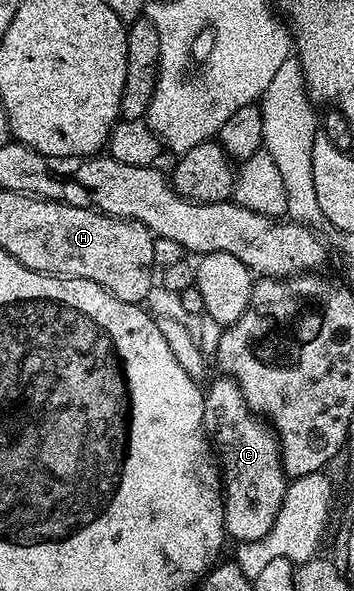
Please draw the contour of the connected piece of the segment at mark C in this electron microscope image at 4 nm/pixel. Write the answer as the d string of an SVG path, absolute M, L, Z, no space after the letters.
M218 377L206 384L203 397L203 430L219 462L224 488L224 532L236 542L259 540L272 528L287 486L278 439L274 430L245 401L234 379Z

